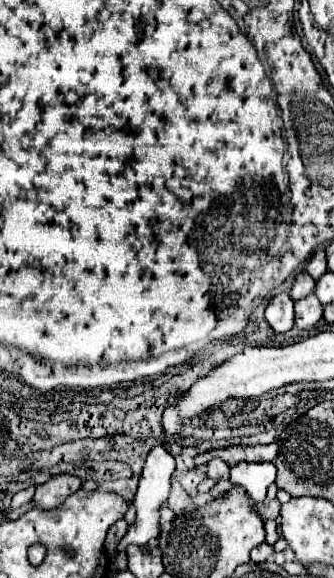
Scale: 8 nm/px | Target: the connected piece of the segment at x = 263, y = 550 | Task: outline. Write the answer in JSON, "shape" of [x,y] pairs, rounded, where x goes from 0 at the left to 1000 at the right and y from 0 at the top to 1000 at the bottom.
{"shape":[[[799,938],[775,941],[763,952],[751,952],[751,969],[757,972],[793,972],[817,962],[817,945],[805,945]]]}

